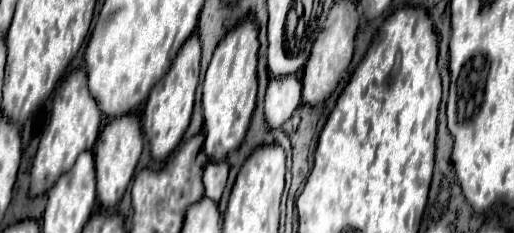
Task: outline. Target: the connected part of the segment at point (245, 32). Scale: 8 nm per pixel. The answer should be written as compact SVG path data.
M243 20L219 42L213 54L203 84L203 116L207 134L203 148L209 160L225 160L227 154L241 146L247 134L257 104L257 52L257 24L253 20Z

